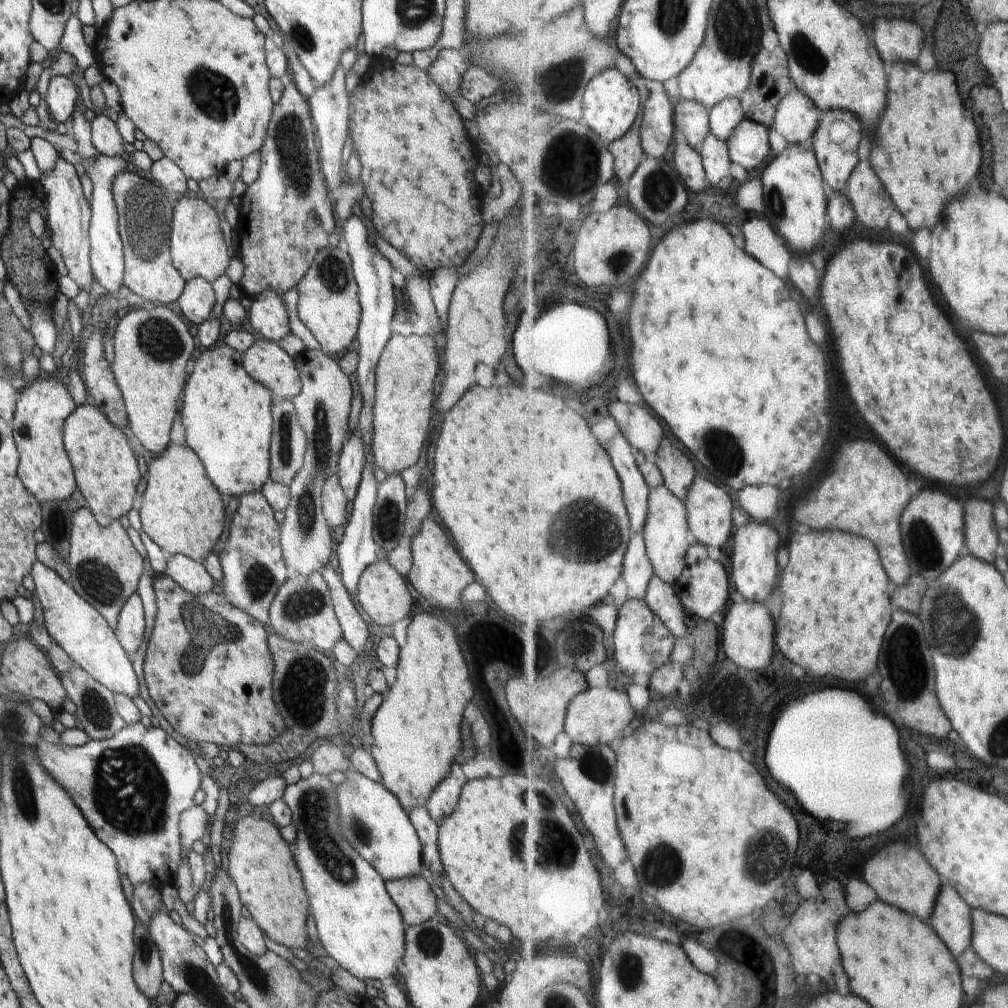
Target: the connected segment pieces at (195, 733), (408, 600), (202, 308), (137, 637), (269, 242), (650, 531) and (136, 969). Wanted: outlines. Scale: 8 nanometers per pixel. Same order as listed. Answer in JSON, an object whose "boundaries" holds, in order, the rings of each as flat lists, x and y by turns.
{"boundaries":[[[166,574,156,576,154,592,158,611,143,672,149,696,162,716,176,732,195,743,230,747,238,744,266,746,274,742,286,730,286,722,273,699,275,666,267,641,269,627,232,606,223,593,212,591,194,596]],[[379,558,374,564,366,566,356,585,356,599,356,604,366,618,375,621,378,626,393,626,395,622,410,615,412,609,412,596,404,578,388,564,385,558]],[[202,277,193,278,185,283,184,290,177,300,180,315,192,324,202,324,212,314,216,296,212,284]],[[137,592,129,596,124,602,117,620,116,638,124,650,133,657,142,644,144,636,144,608]],[[290,74,282,77,281,82,284,91,280,101,273,106,266,138,258,152,262,162,258,178,247,186,237,207,240,239,236,255,244,264,243,277,238,285,250,299,266,290,274,290,281,296,296,287,310,268,316,252,330,246,328,235,336,230,331,190,321,171,316,125,312,122,307,98,298,91]],[[660,486,650,494,650,520,644,536,656,575,678,587,685,573,686,558,689,557,694,539,690,528,689,506,669,486]],[[136,921,133,932,135,953,133,958,132,976,142,994,153,1000,160,992,163,981,162,961,154,940,150,938,149,928]]]}

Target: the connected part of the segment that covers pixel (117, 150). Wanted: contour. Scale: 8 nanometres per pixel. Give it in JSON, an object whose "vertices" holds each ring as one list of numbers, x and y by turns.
{"vertices":[[103,114,91,121,91,141,98,153,107,157,121,157,124,140,116,128,116,123]]}

